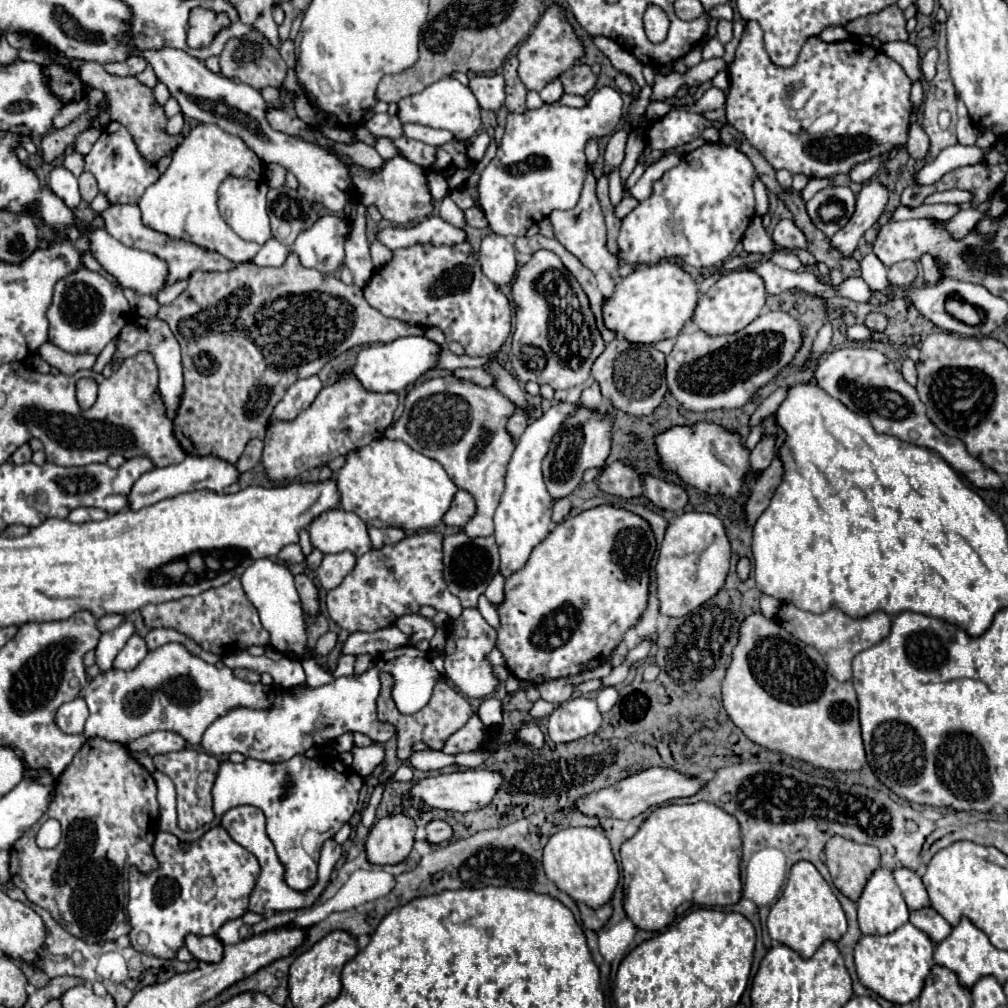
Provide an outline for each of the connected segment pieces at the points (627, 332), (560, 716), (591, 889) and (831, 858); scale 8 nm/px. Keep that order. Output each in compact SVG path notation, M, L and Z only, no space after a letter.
M660 262L656 266L642 266L632 274L624 276L614 290L614 296L604 302L604 324L612 332L620 332L628 342L654 344L664 338L674 338L684 330L684 324L692 320L694 308L698 304L698 284L690 272L686 272L676 262Z
M572 698L560 706L548 718L554 724L554 742L572 742L594 734L602 724L602 714L594 698Z
M564 828L556 832L544 848L544 872L556 888L590 908L608 904L620 880L619 865L612 854L610 842L598 828Z
M832 836L824 848L826 866L830 870L834 886L852 902L856 902L872 876L880 866L880 852L874 846L858 844L842 836Z

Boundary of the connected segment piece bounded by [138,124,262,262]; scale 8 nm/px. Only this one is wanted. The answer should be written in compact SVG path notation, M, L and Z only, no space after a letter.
M214 124L194 126L184 142L176 148L168 170L140 198L138 206L144 226L158 230L166 236L192 242L200 248L220 252L232 262L250 262L260 246L256 242L242 240L222 220L216 204L218 186L232 174L258 180L262 178L262 160L238 136L232 136Z

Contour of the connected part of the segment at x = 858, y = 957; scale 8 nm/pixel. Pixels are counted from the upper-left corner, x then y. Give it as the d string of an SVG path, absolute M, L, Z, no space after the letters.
M906 922L904 926L886 936L862 936L854 948L854 964L858 980L864 988L876 992L892 1004L902 1006L920 996L924 980L934 966L932 954L932 940L922 930Z

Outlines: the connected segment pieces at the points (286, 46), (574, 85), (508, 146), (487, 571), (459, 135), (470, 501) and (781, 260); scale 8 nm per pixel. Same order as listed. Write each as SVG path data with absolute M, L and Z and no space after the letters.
M286 40L286 42L282 42L280 44L280 56L282 56L282 60L294 70L294 66L296 66L296 54L294 54L294 42L290 42L290 40Z
M578 64L578 66L570 68L570 70L566 70L560 76L560 82L562 82L566 94L580 94L580 96L584 96L584 94L588 94L594 88L596 76L594 76L594 72L590 70L588 64Z
M602 86L592 94L592 98L582 108L544 104L536 110L526 110L522 114L508 114L506 130L496 158L484 168L480 176L480 206L488 216L490 228L502 236L524 236L526 230L546 218L552 210L570 210L580 198L584 176L588 170L584 146L588 140L600 140L610 136L622 118L622 96L616 88Z
M462 530L444 538L444 580L448 590L462 602L464 608L476 608L478 598L484 594L486 586L498 572L498 544L494 536L468 538Z
M452 76L440 78L438 82L430 84L422 92L406 96L404 100L398 100L398 114L396 116L404 124L414 122L414 124L430 126L430 128L450 130L456 140L470 140L472 136L476 136L476 132L480 128L480 106L478 106L476 96L472 94L472 90L468 86L460 84Z
M458 490L454 496L454 502L450 506L450 510L444 516L444 524L446 526L456 526L456 528L464 528L464 524L476 514L476 500L472 498L470 492L466 490Z
M776 252L776 254L772 254L770 260L776 262L780 268L784 268L784 270L792 270L792 272L800 270L800 266L802 266L800 260L798 260L794 254L784 254L784 252Z

